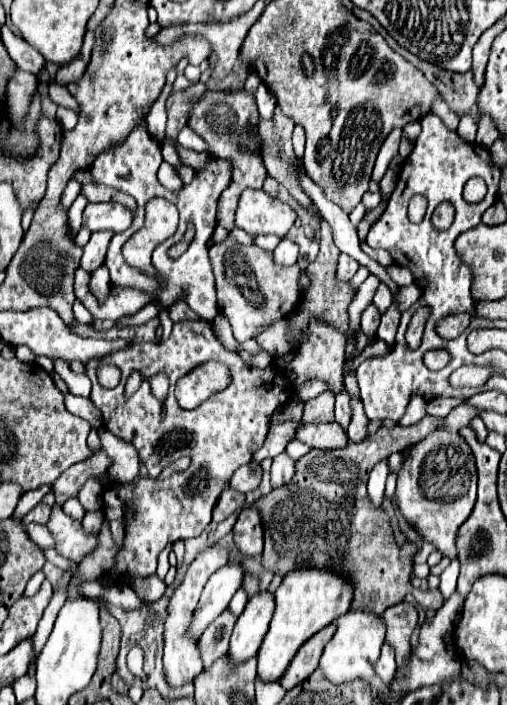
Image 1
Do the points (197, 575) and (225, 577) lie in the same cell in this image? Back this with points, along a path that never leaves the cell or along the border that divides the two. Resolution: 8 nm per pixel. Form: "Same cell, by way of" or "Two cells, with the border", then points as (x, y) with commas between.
Two cells, with the border (198, 640), (189, 636), (188, 626), (191, 622), (192, 614), (201, 598), (201, 593), (207, 584), (208, 578), (217, 569), (227, 564)

